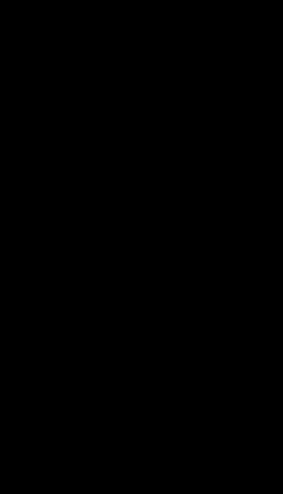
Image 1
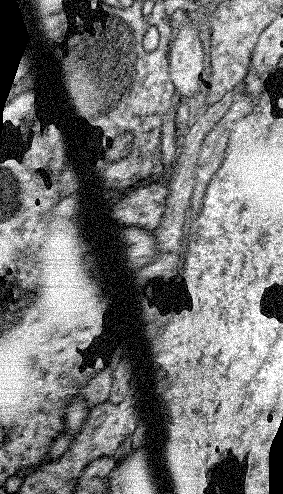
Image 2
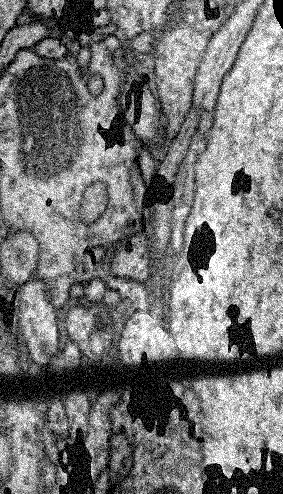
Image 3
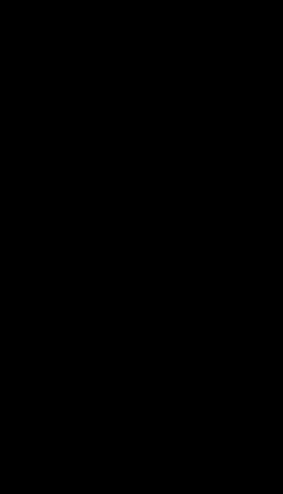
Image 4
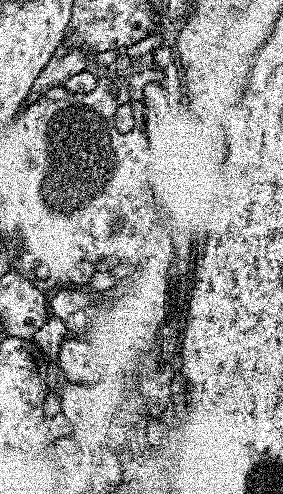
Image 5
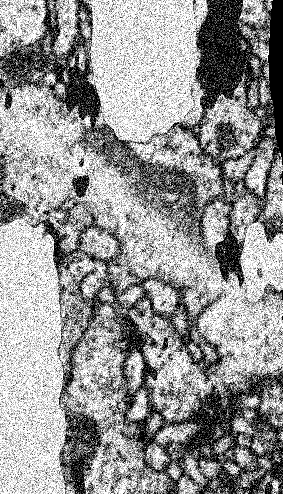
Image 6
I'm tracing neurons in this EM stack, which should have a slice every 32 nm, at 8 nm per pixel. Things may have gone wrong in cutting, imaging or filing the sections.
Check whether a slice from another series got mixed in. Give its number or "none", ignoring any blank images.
6

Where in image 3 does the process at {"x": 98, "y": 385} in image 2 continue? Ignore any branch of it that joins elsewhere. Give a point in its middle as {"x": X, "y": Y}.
{"x": 57, "y": 421}

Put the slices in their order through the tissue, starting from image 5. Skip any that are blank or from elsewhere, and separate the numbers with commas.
5, 2, 3

